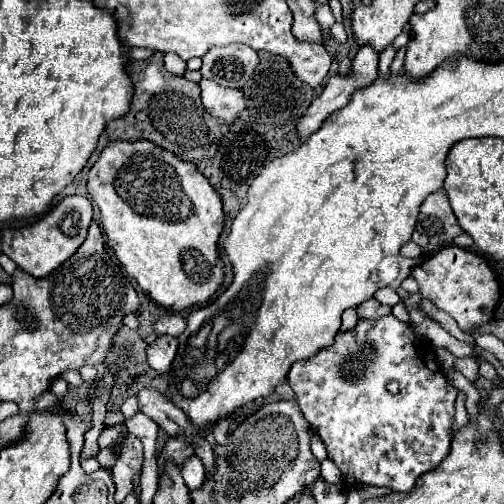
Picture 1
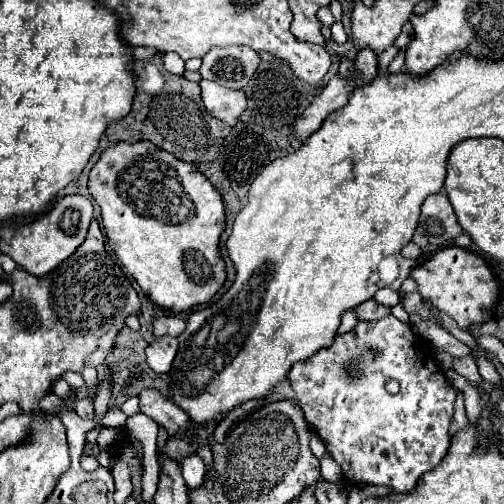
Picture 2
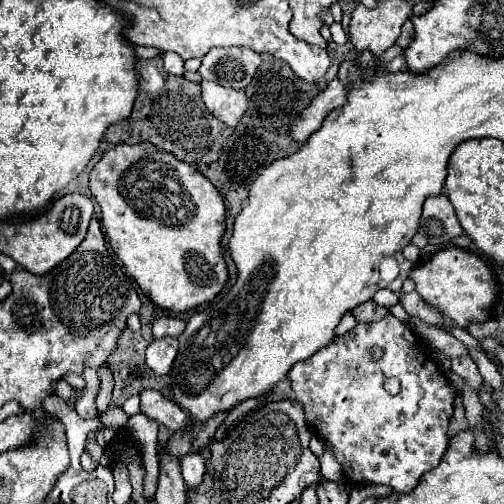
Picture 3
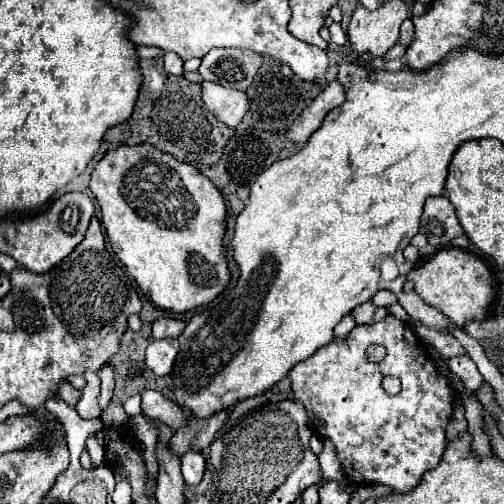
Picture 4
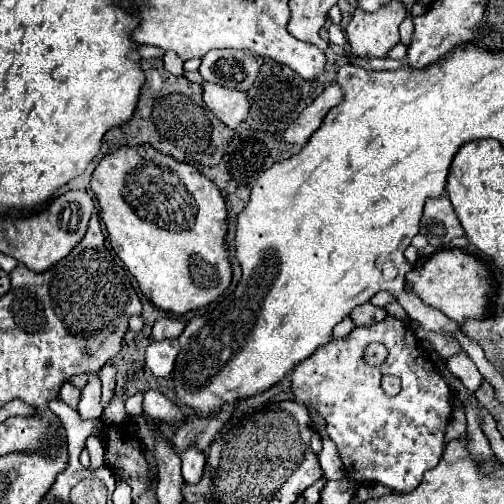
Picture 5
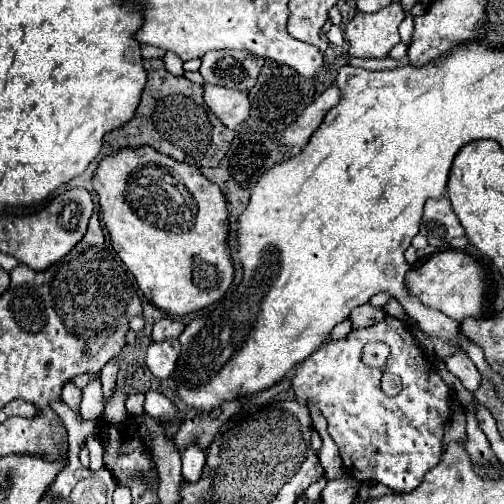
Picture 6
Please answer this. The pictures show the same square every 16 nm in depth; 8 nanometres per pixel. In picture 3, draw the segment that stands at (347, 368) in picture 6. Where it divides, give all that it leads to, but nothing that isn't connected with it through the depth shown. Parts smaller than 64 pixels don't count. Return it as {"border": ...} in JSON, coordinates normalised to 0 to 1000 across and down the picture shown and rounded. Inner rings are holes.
{"border":[[[778,623],[766,627],[766,631],[758,631],[758,635],[750,635],[750,639],[706,643],[706,651],[702,651],[698,659],[690,659],[690,663],[683,663],[683,667],[667,667],[655,687],[635,690],[635,694],[631,694],[623,706],[615,706],[611,714],[587,718],[587,722],[579,726],[579,734],[571,738],[571,750],[575,750],[575,758],[579,758],[579,774],[583,774],[583,782],[587,782],[587,794],[599,802],[599,810],[603,810],[603,817],[607,817],[611,837],[623,841],[623,849],[627,849],[631,861],[635,861],[635,869],[655,881],[655,893],[659,893],[663,909],[671,913],[671,921],[675,921],[679,933],[683,933],[683,948],[694,952],[694,956],[702,956],[702,960],[762,960],[762,964],[782,968],[782,976],[813,976],[813,972],[829,960],[829,952],[833,952],[833,944],[837,944],[841,937],[849,937],[849,933],[857,933],[857,929],[865,929],[865,925],[873,921],[873,913],[881,909],[881,901],[885,901],[885,893],[889,893],[889,877],[893,877],[893,869],[889,869],[889,841],[893,841],[897,821],[901,821],[905,774],[893,766],[893,758],[885,754],[885,746],[873,742],[873,734],[869,734],[869,726],[865,726],[865,718],[861,718],[861,710],[857,710],[857,690],[853,690],[849,683],[841,683],[837,675],[829,679],[829,671],[825,671],[825,663],[813,655],[813,647],[802,643],[802,639],[794,639],[794,635],[782,631]],[[734,690],[754,690],[762,702],[758,702],[750,714],[742,714],[742,710],[734,706]],[[766,750],[790,750],[790,754],[794,754],[794,766],[798,766],[798,770],[794,770],[794,778],[790,778],[786,786],[778,786],[778,782],[770,782],[770,778],[762,774],[762,754],[766,754]]]}

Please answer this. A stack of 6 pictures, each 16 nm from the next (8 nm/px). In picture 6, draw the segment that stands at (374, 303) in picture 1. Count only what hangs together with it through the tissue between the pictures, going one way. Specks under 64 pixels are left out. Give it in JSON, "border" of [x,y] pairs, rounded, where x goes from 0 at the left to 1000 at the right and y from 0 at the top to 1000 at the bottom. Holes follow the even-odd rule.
{"border":[[[734,599],[718,603],[714,611],[702,611],[694,619],[694,635],[702,643],[702,651],[722,651],[722,647],[738,647],[746,639],[758,639],[766,631],[762,611],[746,611]]]}

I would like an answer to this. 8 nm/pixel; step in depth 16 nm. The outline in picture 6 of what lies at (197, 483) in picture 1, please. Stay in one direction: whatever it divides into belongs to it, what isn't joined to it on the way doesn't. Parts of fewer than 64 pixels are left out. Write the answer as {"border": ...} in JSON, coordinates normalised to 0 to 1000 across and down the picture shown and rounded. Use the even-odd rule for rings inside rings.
{"border":[[[377,881],[361,897],[361,944],[369,956],[393,956],[409,921],[409,901],[393,885]]]}

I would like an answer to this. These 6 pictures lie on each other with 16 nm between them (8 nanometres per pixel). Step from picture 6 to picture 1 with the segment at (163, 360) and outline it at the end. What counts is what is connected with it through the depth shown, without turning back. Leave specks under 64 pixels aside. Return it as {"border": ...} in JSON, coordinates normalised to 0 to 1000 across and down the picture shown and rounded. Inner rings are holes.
{"border":[[[313,667],[306,683],[298,683],[290,690],[294,702],[294,722],[310,734],[310,738],[329,738],[345,714],[353,690],[353,675],[341,667]]]}

